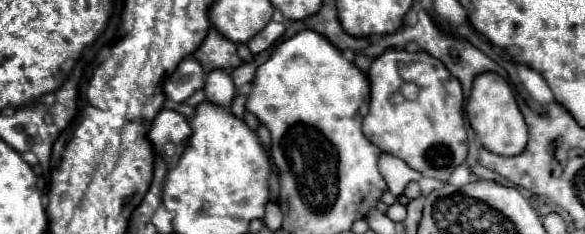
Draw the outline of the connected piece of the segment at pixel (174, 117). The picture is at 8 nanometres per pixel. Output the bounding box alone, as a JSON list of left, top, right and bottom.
[148,108,192,152]

